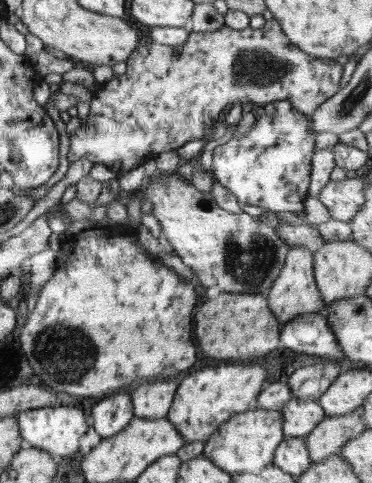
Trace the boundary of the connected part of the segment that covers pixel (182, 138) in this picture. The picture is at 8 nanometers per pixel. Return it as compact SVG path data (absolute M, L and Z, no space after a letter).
M276 18L268 20L262 27L252 29L250 27L243 30L235 30L226 25L221 26L213 32L189 32L186 43L182 45L162 45L156 42L140 44L136 50L132 51L131 56L127 59L126 72L122 75L116 74L114 77L101 85L98 90L92 92L93 96L90 99L90 109L87 125L82 125L78 128L70 140L70 151L67 154L67 159L70 163L77 159L89 159L93 163L103 163L117 174L128 171L137 165L144 165L144 163L156 156L159 153L168 153L177 151L180 147L192 141L202 139L210 139L213 133L214 123L221 120L224 113L230 109L235 103L241 103L246 107L264 106L267 103L278 101L278 99L286 99L290 101L293 111L303 113L304 115L311 115L317 110L319 105L322 105L329 97L332 97L338 90L340 78L342 77L343 65L336 60L318 59L304 53L297 45L294 45L285 35L281 25Z

